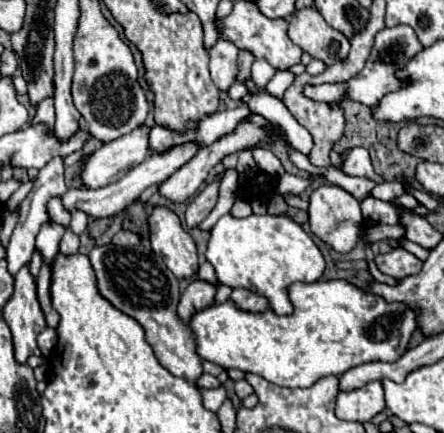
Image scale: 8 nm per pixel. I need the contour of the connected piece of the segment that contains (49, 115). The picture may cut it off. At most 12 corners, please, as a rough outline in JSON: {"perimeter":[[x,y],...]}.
{"perimeter":[[48,97],[38,105],[32,125],[54,125],[54,99]]}

